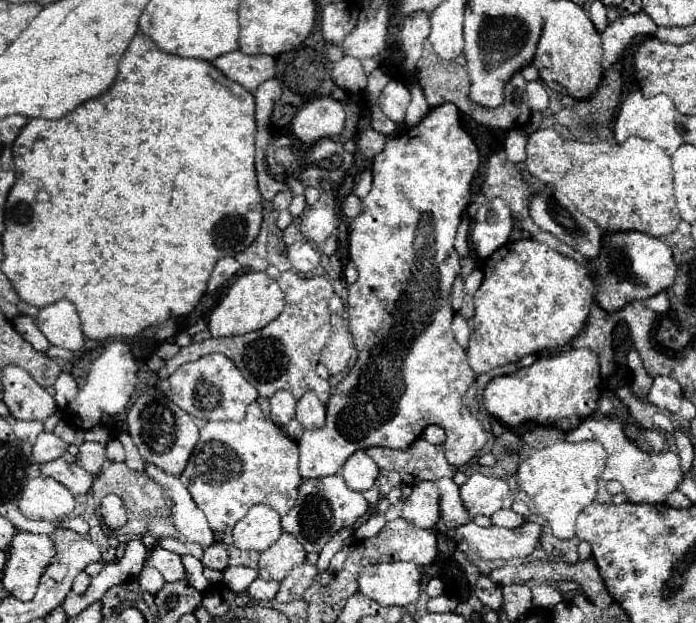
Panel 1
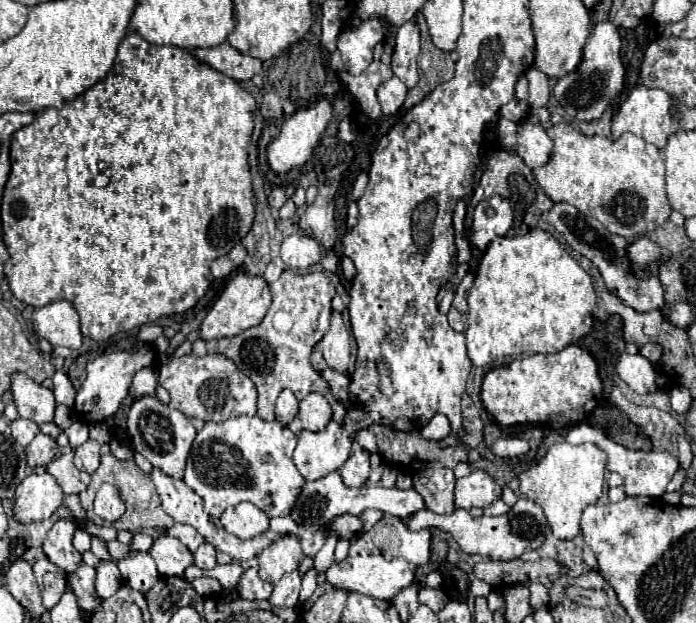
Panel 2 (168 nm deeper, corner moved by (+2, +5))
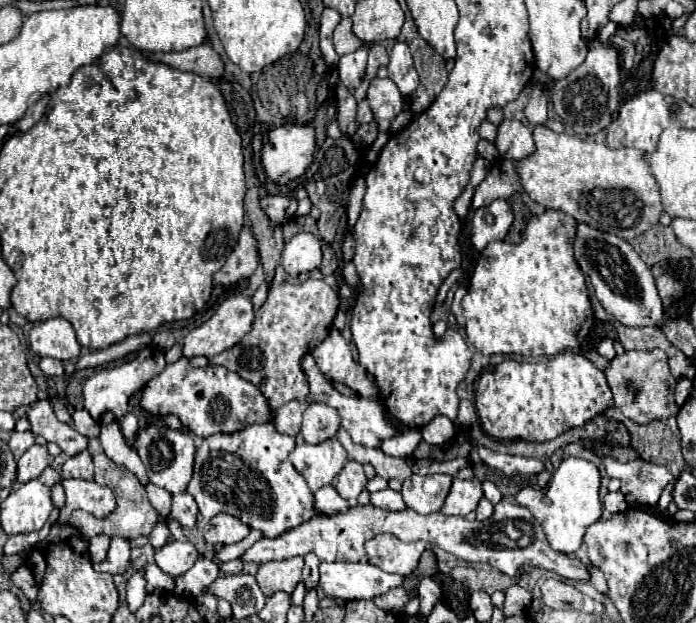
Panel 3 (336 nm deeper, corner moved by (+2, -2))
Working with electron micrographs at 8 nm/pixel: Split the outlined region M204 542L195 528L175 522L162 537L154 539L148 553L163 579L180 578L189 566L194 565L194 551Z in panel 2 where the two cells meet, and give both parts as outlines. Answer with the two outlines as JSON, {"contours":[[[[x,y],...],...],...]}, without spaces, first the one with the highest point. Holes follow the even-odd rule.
{"contours":[[[[175,522],[173,527],[166,529],[164,534],[168,537],[179,539],[191,553],[194,553],[205,542],[205,539],[195,528],[177,522]]],[[[162,535],[154,539],[149,555],[157,564],[162,578],[180,578],[189,566],[194,565],[194,553],[191,553],[177,538]]]]}

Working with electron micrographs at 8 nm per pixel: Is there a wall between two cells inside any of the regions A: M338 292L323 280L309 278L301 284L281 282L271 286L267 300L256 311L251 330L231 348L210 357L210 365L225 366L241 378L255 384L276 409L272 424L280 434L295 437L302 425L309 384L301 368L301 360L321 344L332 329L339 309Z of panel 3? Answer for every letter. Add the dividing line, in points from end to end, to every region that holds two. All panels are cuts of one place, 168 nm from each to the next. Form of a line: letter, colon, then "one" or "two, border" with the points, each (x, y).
A: two, border (305, 403), (297, 400), (286, 401), (276, 409)

